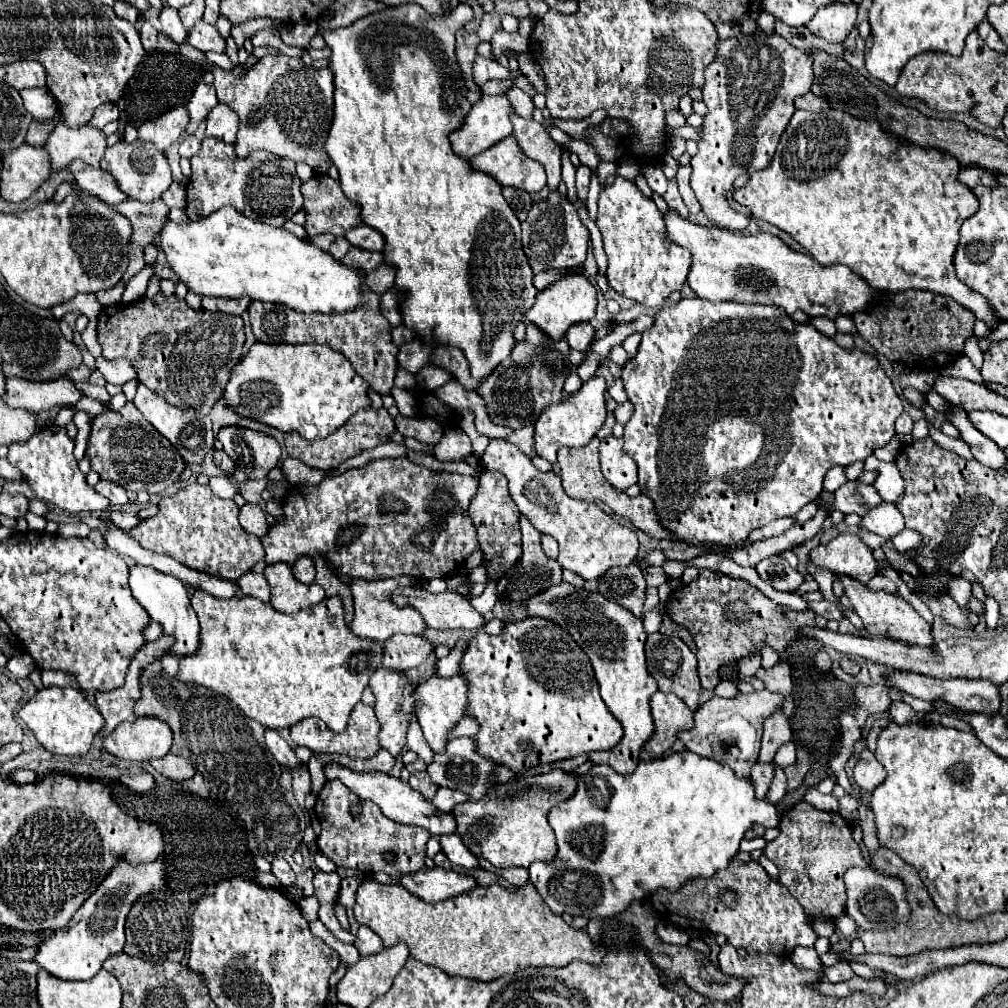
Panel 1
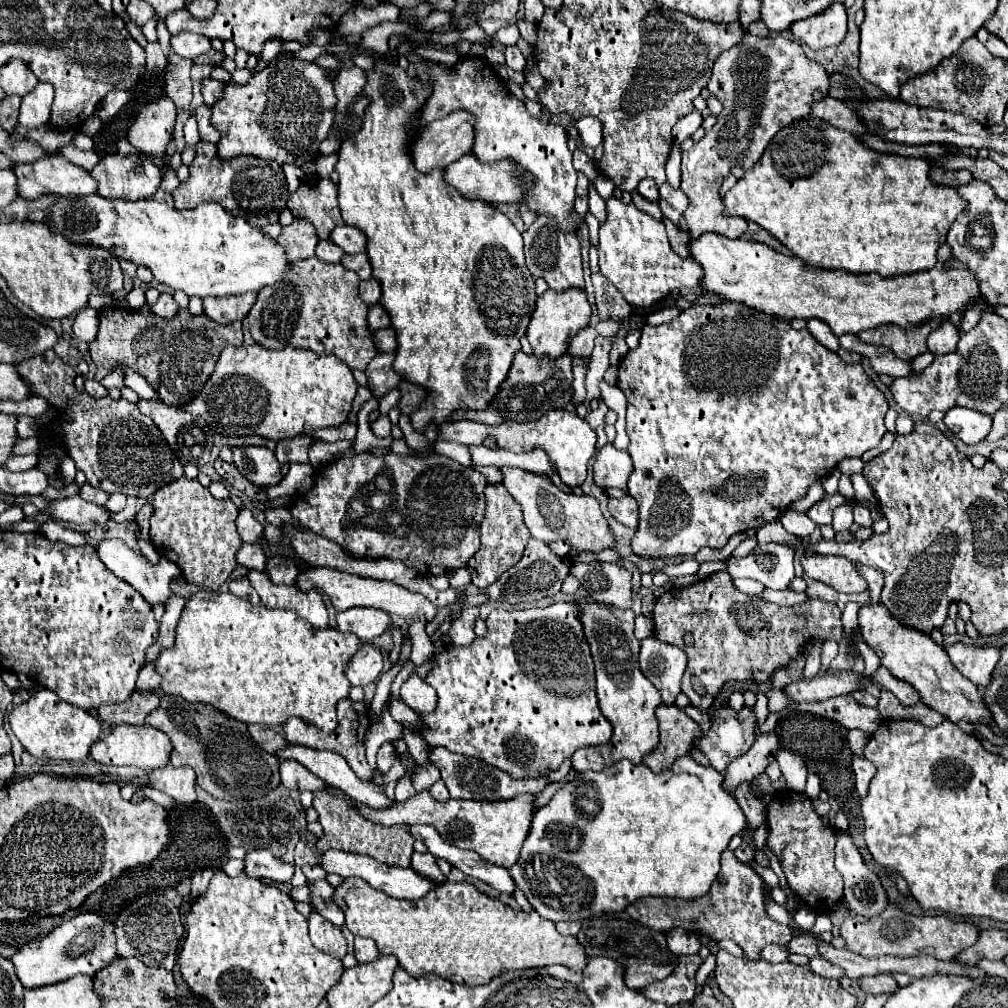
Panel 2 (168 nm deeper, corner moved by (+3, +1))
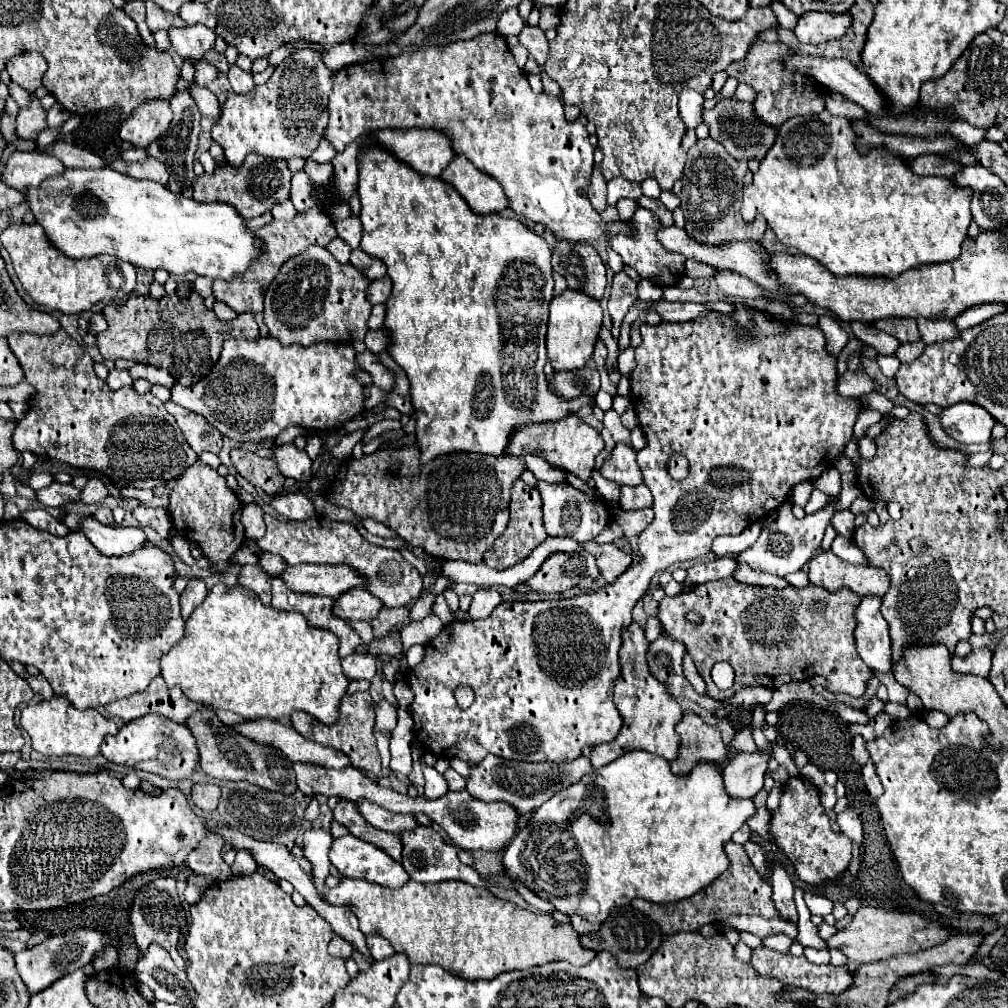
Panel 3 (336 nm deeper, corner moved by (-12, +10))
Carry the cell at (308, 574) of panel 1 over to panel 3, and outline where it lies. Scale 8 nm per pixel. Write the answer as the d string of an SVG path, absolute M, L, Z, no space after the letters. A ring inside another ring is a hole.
M256 554L258 556L258 562L260 562L260 568L264 568L266 574L270 576L280 576L280 570L286 570L288 564L284 564L284 560L280 560L276 554Z

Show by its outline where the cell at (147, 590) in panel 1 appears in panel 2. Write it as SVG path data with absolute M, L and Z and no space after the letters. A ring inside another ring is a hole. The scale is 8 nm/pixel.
M103 539L103 541L99 543L99 547L97 547L97 553L99 553L99 559L101 559L119 579L123 579L125 583L129 583L139 595L143 595L143 599L145 599L149 605L153 605L153 607L155 607L155 605L163 605L163 607L165 607L165 603L171 599L173 591L171 591L169 583L171 583L171 577L179 573L179 569L177 569L177 565L171 563L169 559L163 557L157 565L153 565L153 563L149 563L143 555L135 553L133 549L129 549L121 539Z

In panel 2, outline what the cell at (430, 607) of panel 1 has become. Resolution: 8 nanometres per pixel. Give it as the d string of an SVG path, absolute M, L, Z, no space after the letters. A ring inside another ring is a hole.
M313 567L311 571L301 573L295 585L301 587L303 591L321 587L331 597L331 603L337 611L347 611L353 607L373 607L373 609L381 609L389 615L399 615L399 617L409 617L409 619L413 619L413 617L425 617L425 619L431 617L433 619L435 617L435 605L421 593L413 593L391 581L365 579L365 577L343 573L343 571L331 569L331 567Z

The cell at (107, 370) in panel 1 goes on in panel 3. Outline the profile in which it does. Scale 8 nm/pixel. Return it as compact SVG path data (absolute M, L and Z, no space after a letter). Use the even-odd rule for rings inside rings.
M276 338L228 340L216 366L192 386L174 384L172 400L208 420L222 436L236 442L264 442L288 426L324 432L336 428L364 410L362 386L352 372L358 370L356 350L350 344L320 342L312 346L284 346Z

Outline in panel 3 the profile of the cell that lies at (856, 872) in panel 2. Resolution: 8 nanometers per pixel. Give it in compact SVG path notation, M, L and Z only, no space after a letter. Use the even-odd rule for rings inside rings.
M848 806L844 812L840 812L836 816L836 822L840 826L840 830L856 844L862 844L862 822L860 816L854 812L852 806Z

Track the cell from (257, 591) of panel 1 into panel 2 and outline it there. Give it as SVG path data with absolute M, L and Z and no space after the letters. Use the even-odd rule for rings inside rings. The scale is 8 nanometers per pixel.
M245 577L233 579L233 581L229 583L229 591L231 591L233 595L237 595L237 597L241 597L241 599L249 601L249 603L253 603L253 605L259 605L259 603L261 603L261 601L259 601L257 591L253 591L253 587L251 587L249 579L245 579Z

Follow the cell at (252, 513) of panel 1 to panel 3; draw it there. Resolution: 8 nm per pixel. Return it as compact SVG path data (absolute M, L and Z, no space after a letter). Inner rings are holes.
M252 502L248 506L242 508L242 516L240 522L244 526L244 534L246 538L262 538L264 536L264 520L262 520L262 508Z

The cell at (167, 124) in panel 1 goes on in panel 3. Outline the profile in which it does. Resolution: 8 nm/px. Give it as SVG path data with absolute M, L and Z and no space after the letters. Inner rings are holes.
M166 100L146 102L120 126L120 138L134 148L146 148L152 144L170 124L172 110Z

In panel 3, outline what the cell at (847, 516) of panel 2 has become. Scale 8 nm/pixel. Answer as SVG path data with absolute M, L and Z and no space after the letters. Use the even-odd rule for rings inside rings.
M840 510L840 512L836 512L834 518L832 518L832 522L830 522L830 526L832 526L838 534L842 534L842 536L852 536L852 530L856 528L856 526L854 526L854 514L852 514L850 510Z

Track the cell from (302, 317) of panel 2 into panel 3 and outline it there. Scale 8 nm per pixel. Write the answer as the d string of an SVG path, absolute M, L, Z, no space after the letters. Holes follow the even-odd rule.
M310 246L306 252L286 260L270 282L264 298L264 322L270 336L282 344L310 346L316 342L352 344L364 340L366 320L372 306L366 300L368 280L352 264L340 264L326 248Z

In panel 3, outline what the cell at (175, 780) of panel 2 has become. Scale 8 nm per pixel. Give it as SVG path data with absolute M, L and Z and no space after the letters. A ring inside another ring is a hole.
M196 784L192 788L192 802L204 812L214 812L218 806L220 788L216 784Z

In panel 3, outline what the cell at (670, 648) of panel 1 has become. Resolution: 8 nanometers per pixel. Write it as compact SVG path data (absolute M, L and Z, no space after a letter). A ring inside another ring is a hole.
M660 636L654 642L650 642L646 660L650 666L650 674L654 678L658 678L660 682L664 682L672 696L684 696L698 704L702 694L698 694L692 688L692 684L686 680L686 676L682 672L684 652L686 652L684 642L676 642L672 638Z

